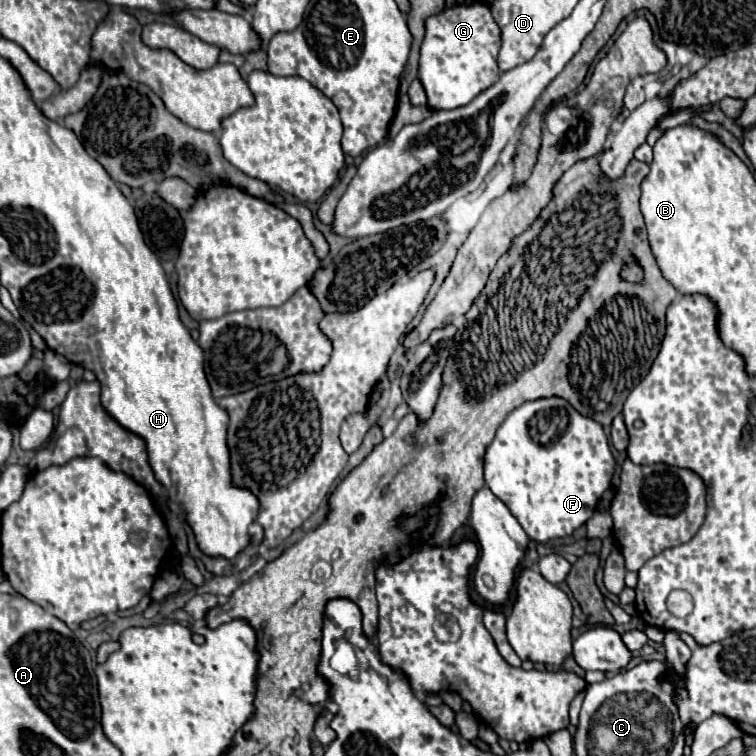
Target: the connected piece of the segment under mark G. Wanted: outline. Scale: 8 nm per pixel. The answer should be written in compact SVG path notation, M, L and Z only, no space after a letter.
M484 1L452 5L426 19L426 37L420 51L418 79L426 91L428 107L434 111L468 105L478 93L494 85L500 77L496 63L500 49L500 27Z

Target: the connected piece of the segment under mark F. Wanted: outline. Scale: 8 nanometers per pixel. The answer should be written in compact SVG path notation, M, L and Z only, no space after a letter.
M558 397L528 401L518 409L514 409L496 431L496 437L488 445L484 455L486 487L500 501L504 501L508 509L512 509L526 535L540 543L568 537L578 527L582 527L594 515L602 493L610 487L614 469L616 469L616 461L610 451L608 437L602 425L576 413L576 409L572 409L568 401Z

